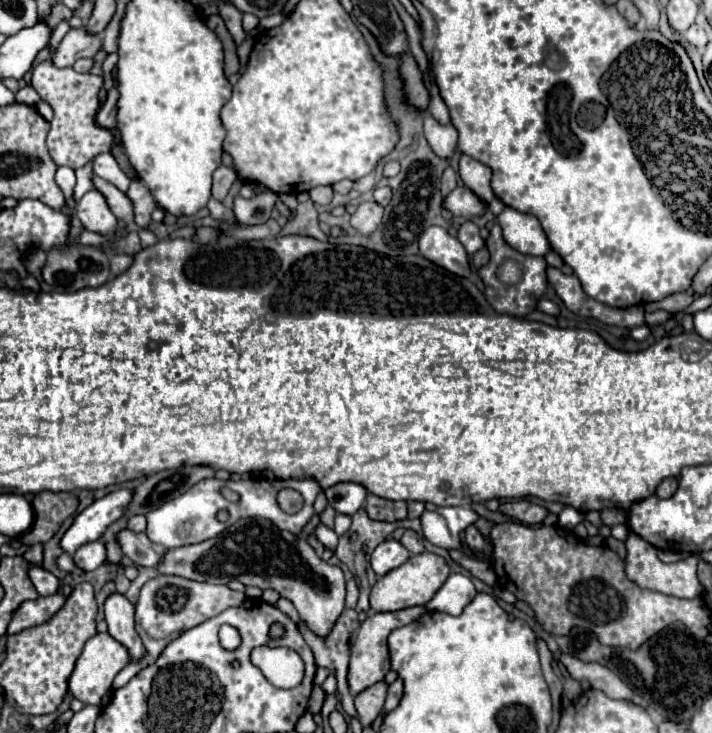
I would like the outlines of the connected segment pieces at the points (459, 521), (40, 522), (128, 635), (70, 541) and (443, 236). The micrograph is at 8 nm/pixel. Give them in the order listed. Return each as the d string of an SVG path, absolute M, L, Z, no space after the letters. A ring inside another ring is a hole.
M438 507L436 511L422 513L424 537L444 549L460 549L460 531L476 523L478 513L472 507Z
M44 491L34 497L34 525L28 533L24 533L22 543L34 543L34 541L48 541L68 519L76 507L78 507L78 497L76 493L50 493Z
M120 593L108 597L104 605L108 633L128 649L132 661L140 661L144 657L144 645L134 631L134 605Z
M118 489L114 493L104 495L102 499L96 499L82 513L78 513L74 523L60 539L62 551L72 555L80 545L98 541L100 533L104 533L104 529L112 521L116 521L120 513L124 513L124 505L128 505L128 497L132 497L132 491Z
M428 227L418 239L418 247L420 247L420 255L426 257L428 261L432 261L460 277L470 277L466 249L446 229Z

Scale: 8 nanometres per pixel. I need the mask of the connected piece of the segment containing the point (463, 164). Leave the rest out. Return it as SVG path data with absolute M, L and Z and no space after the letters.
M462 155L460 157L460 179L462 183L484 203L490 203L494 199L494 193L490 189L490 179L492 179L492 171L482 165L480 161L468 157L468 155Z

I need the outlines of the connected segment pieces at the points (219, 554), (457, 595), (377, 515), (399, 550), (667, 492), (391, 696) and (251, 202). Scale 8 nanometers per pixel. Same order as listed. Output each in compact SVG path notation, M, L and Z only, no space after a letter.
M240 519L208 541L172 549L164 555L158 571L206 583L228 583L238 579L244 585L276 589L282 597L294 603L302 621L322 637L330 633L332 625L344 611L346 587L342 569L322 561L302 537L278 529L268 519Z
M452 573L438 593L426 603L430 611L444 611L450 615L460 615L462 609L476 597L476 587L470 577L462 573Z
M368 495L366 497L366 513L374 521L400 521L400 519L406 519L406 503Z
M388 539L388 541L382 541L382 543L374 549L370 563L372 563L374 573L376 573L378 577L382 577L382 575L386 575L388 571L400 567L408 557L410 557L410 553L402 547L400 541Z
M664 479L658 487L658 497L660 499L668 499L674 495L674 491L678 489L678 481L676 479Z
M398 677L398 679L390 685L390 689L388 689L388 697L386 697L386 705L384 705L386 711L392 711L392 709L400 703L400 699L402 699L402 689L404 689L404 683L402 683L402 679Z
M272 191L266 193L256 193L250 199L244 199L242 195L234 197L234 217L240 225L262 225L272 217L272 209L276 203L278 195Z

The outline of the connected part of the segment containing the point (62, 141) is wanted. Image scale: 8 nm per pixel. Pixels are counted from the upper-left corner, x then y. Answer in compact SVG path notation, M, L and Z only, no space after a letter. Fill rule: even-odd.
M52 59L36 65L32 71L32 87L52 107L54 119L48 131L48 151L56 165L68 165L72 169L84 167L100 153L110 153L114 135L108 129L96 125L96 113L100 109L100 89L104 87L102 75L80 75L72 67L58 69Z

